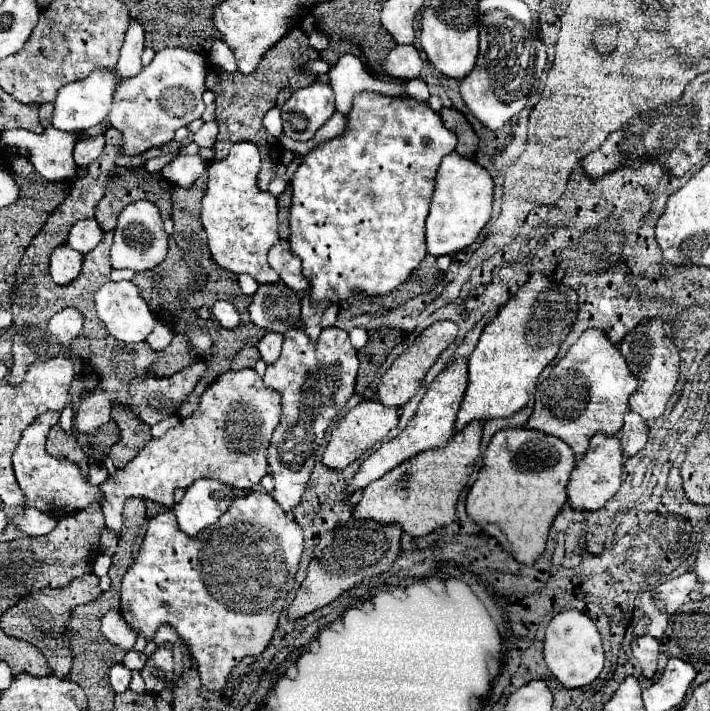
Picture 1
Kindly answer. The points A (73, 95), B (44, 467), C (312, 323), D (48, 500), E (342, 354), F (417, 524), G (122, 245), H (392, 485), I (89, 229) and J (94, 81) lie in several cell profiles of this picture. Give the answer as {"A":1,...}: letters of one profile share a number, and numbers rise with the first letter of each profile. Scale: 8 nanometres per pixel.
{"A":1,"B":2,"C":3,"D":2,"E":4,"F":5,"G":6,"H":5,"I":7,"J":1}

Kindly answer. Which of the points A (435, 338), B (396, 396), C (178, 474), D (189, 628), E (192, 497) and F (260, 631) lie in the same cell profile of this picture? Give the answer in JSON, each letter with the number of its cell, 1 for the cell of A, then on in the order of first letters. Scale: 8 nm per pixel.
{"A":1,"B":1,"C":2,"D":3,"E":4,"F":3}

